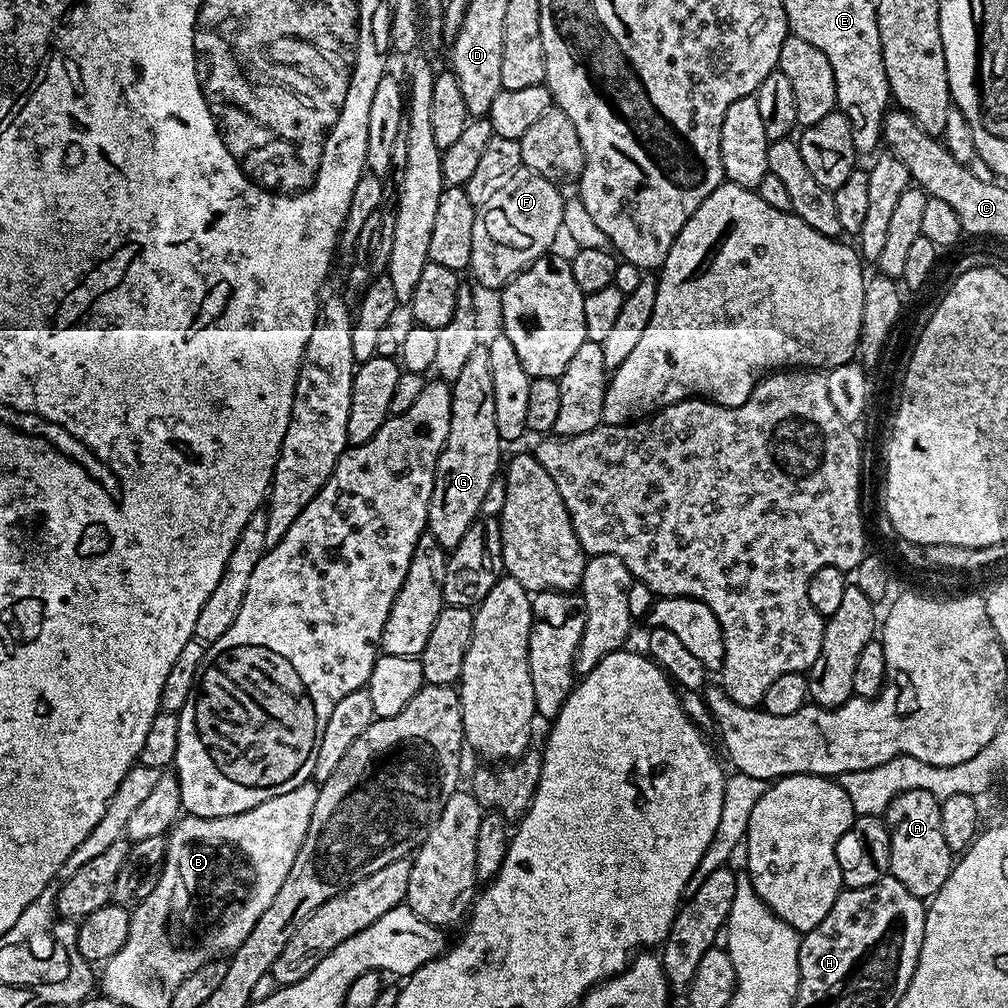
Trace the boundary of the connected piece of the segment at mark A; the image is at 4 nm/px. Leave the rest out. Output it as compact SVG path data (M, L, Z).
M911 789L898 793L890 802L886 811L886 823L890 834L890 862L888 872L910 894L921 898L931 898L946 882L952 872L954 854L946 846L942 835L942 814L940 800L926 790Z

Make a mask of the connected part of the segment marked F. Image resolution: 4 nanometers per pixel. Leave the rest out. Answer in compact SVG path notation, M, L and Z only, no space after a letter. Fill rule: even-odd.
M521 170L518 174L514 174L514 178L510 178L510 182L506 182L506 186L502 186L502 190L498 190L498 194L494 194L494 198L490 198L490 202L479 205L476 217L474 218L474 238L472 239L472 262L470 272L476 275L476 280L484 288L496 288L495 290L503 289L504 285L509 284L514 277L520 272L525 272L539 256L545 255L549 251L548 248L556 240L556 235L561 235L564 226L564 202L566 199L565 193L559 192L557 185L551 180L542 178L537 172Z

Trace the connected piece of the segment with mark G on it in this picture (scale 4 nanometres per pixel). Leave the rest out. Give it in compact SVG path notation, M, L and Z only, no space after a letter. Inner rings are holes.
M478 346L474 354L470 354L462 374L451 381L450 387L450 434L436 463L427 526L430 535L446 550L456 548L466 535L466 530L470 530L470 526L478 519L482 498L486 498L502 468L502 441L498 434L498 422L494 422L494 374L490 374L490 354L487 347Z

